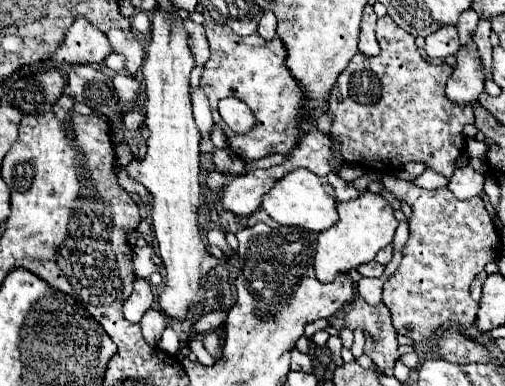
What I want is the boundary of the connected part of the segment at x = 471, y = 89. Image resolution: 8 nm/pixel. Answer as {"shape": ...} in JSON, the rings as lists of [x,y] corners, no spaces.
{"shape":[[[473,42],[455,52],[457,66],[447,82],[447,96],[457,104],[473,104],[485,88],[485,70]]]}

